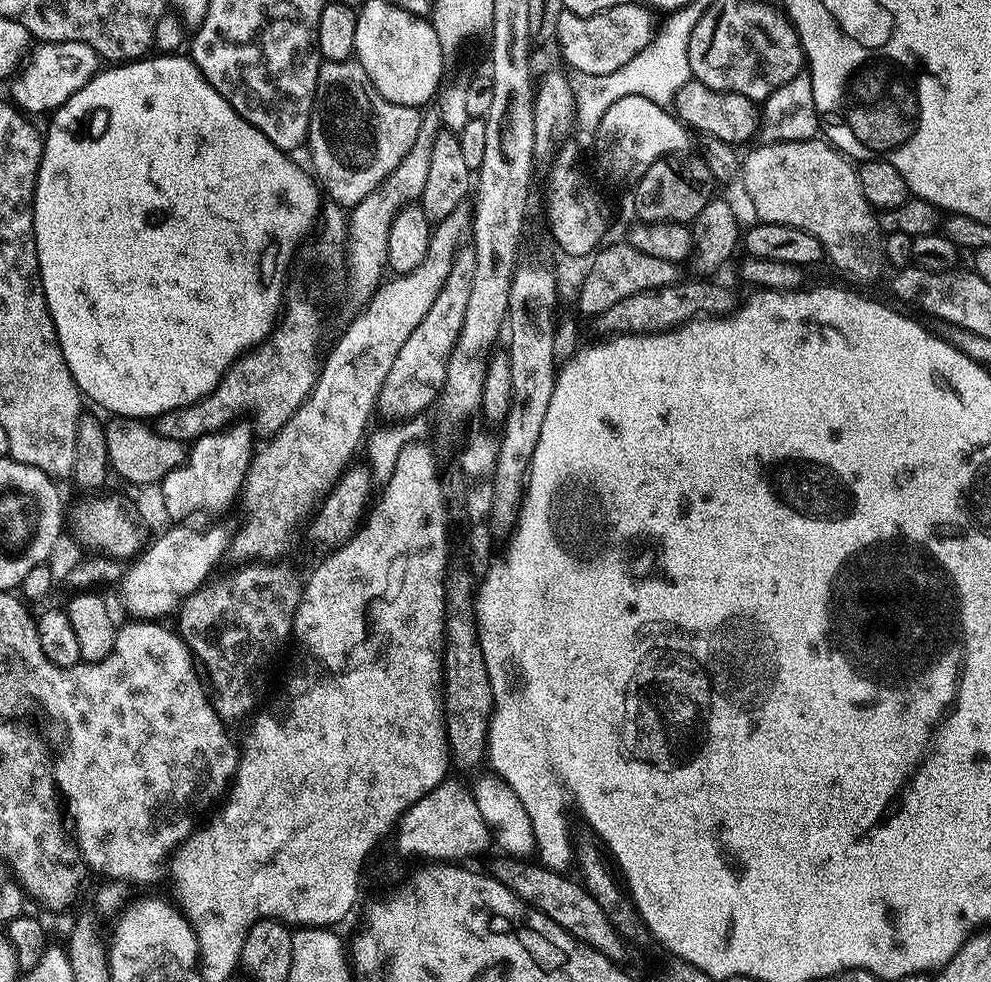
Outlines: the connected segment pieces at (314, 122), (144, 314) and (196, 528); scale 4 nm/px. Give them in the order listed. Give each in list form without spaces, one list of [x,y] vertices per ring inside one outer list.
[[[324,60],[318,70],[318,86],[312,103],[306,149],[312,155],[311,171],[322,185],[327,199],[329,196],[334,203],[345,206],[362,202],[362,198],[377,188],[388,177],[390,170],[394,170],[394,166],[398,166],[398,162],[410,154],[410,146],[414,146],[418,138],[421,115],[420,108],[402,106],[382,98],[374,82],[370,82],[370,74],[362,70],[359,60]]]
[[[156,54],[151,58],[120,62],[115,66],[105,67],[96,73],[93,80],[86,82],[86,86],[82,86],[82,90],[75,92],[62,107],[55,109],[51,113],[50,119],[52,121],[48,124],[48,132],[46,128],[46,131],[43,133],[44,149],[42,150],[42,162],[38,166],[38,174],[36,175],[32,229],[34,230],[34,238],[36,239],[38,266],[40,267],[40,277],[42,278],[42,290],[46,298],[46,306],[48,307],[50,318],[56,327],[58,342],[62,346],[62,354],[66,358],[66,366],[70,366],[70,374],[74,374],[74,382],[80,387],[81,393],[89,401],[92,399],[98,407],[105,408],[108,414],[111,414],[113,417],[155,418],[161,416],[164,412],[169,412],[175,408],[185,408],[194,402],[198,402],[206,394],[210,394],[215,390],[218,382],[228,373],[228,367],[238,357],[244,355],[249,348],[255,348],[257,344],[261,344],[272,333],[272,329],[275,328],[277,319],[282,312],[286,277],[290,271],[290,265],[298,251],[298,247],[301,245],[302,241],[300,241],[300,238],[307,232],[315,220],[316,215],[320,212],[320,196],[322,200],[322,192],[318,187],[317,181],[307,171],[304,173],[292,161],[293,157],[289,153],[283,152],[278,146],[274,146],[274,142],[270,142],[270,138],[266,138],[266,134],[250,128],[245,120],[240,119],[240,115],[234,112],[230,105],[224,102],[222,94],[218,94],[218,90],[214,90],[214,86],[210,86],[210,82],[203,80],[198,66],[191,58],[184,54]]]
[[[205,513],[190,515],[184,521],[171,525],[164,534],[160,535],[127,567],[120,581],[120,587],[128,598],[130,616],[135,619],[158,620],[179,607],[179,603],[203,585],[210,577],[210,573],[221,560],[226,548],[229,549],[232,538],[224,527],[206,522]]]

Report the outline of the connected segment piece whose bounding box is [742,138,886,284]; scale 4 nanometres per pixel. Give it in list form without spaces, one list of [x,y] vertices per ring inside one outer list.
[[[820,138],[810,140],[799,140],[798,142],[782,142],[781,144],[760,144],[756,146],[749,156],[745,155],[742,160],[742,185],[748,191],[748,196],[752,199],[752,208],[756,211],[755,219],[765,224],[781,224],[782,226],[798,226],[818,238],[824,247],[824,255],[827,263],[832,263],[844,276],[849,276],[852,280],[857,280],[860,284],[868,284],[871,280],[876,280],[880,276],[880,271],[886,268],[884,259],[884,237],[885,233],[880,227],[880,217],[874,211],[872,204],[866,202],[866,194],[862,194],[862,186],[856,177],[857,169],[841,153],[837,152],[831,144]]]

